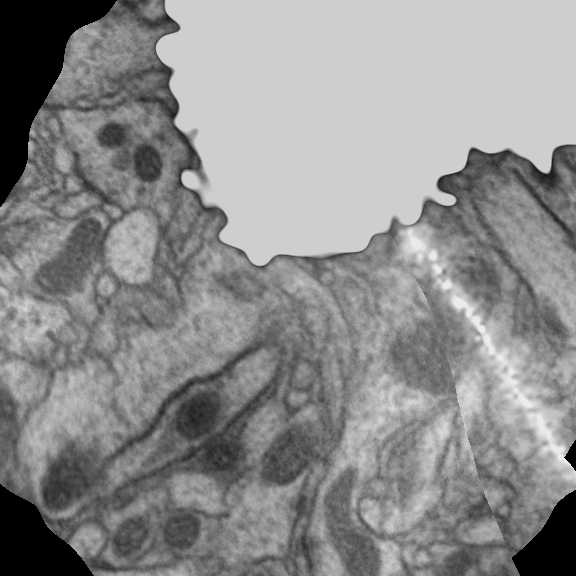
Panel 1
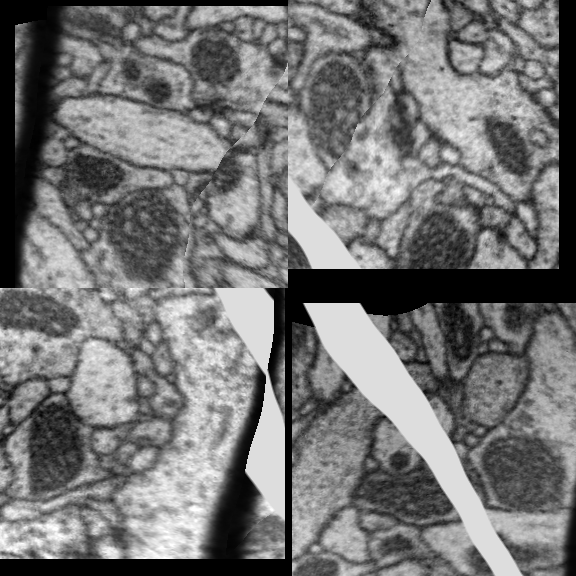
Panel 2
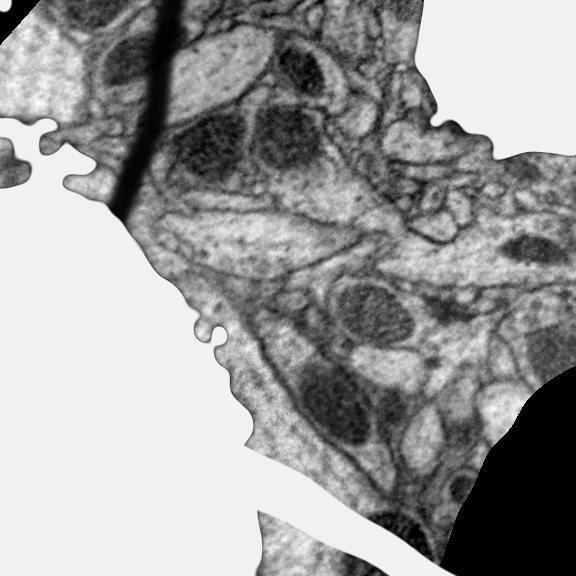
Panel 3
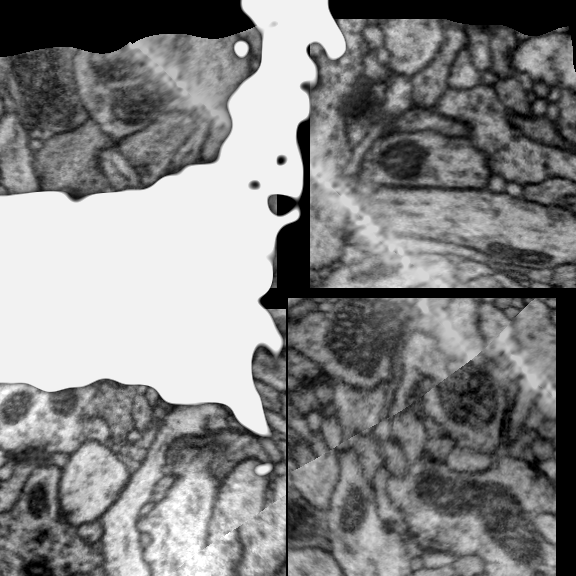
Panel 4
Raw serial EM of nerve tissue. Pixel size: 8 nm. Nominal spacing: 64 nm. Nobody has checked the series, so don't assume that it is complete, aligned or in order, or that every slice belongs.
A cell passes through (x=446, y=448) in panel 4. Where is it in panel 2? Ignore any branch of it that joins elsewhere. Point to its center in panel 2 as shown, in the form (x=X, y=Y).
(x=475, y=33)

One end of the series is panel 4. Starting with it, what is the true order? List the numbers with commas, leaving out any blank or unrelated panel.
4, 1, 2, 3

